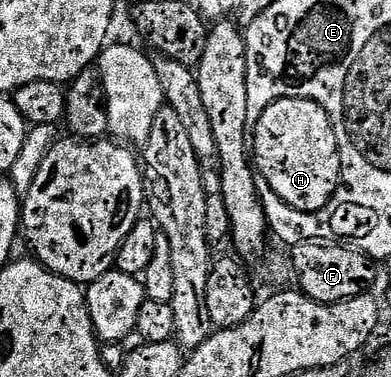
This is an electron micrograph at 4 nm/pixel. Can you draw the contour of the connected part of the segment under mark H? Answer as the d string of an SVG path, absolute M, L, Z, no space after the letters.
M282 98L274 103L271 103L271 105L269 105L267 109L263 111L262 117L260 117L258 120L255 120L253 127L255 127L255 129L252 129L252 160L255 170L257 171L257 174L261 176L263 182L265 179L269 187L274 191L272 193L277 198L283 200L288 207L292 207L296 211L300 211L304 214L315 214L316 212L321 211L321 209L323 209L326 204L331 201L334 193L341 184L340 146L337 143L337 133L332 123L332 118L330 118L326 111L312 99Z

